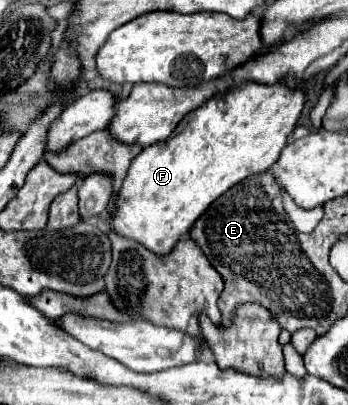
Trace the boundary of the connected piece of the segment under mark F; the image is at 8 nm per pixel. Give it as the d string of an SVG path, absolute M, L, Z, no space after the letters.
M249 82L241 88L235 88L233 92L227 92L223 98L211 98L199 110L187 114L165 142L143 148L141 154L131 162L131 168L117 194L115 208L107 216L109 224L117 234L143 244L153 254L169 254L175 248L175 242L189 238L189 230L195 224L195 218L199 218L199 214L203 214L207 206L215 202L215 198L225 194L243 178L261 174L277 162L289 134L297 124L303 102L303 92L283 82L275 86Z

